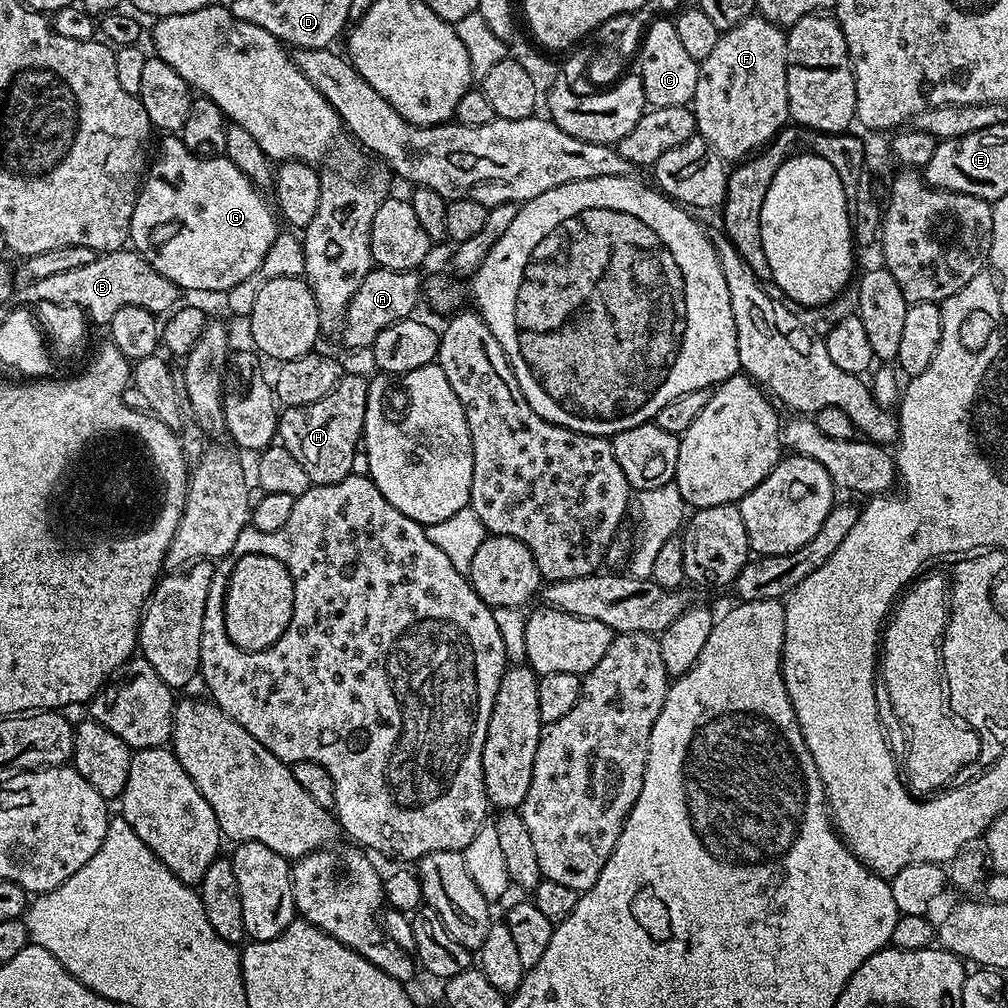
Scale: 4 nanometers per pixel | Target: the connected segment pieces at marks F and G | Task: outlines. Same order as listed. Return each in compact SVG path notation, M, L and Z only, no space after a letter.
M747 16L734 30L721 32L714 50L699 61L698 86L691 102L696 115L696 131L725 162L739 162L763 149L777 133L789 123L788 95L786 94L786 42L785 29L771 24L765 16Z
M168 134L163 137L164 141L160 144L160 153L155 153L154 159L151 161L150 167L147 169L143 185L141 187L136 205L134 206L134 214L130 222L130 244L138 255L146 258L146 262L150 262L150 266L154 266L154 270L158 270L158 274L162 274L162 278L170 278L170 282L174 282L176 287L188 292L220 292L227 294L231 288L238 286L238 282L246 282L250 278L250 274L254 274L258 270L258 266L262 266L262 258L266 258L266 250L270 250L270 246L274 242L274 238L278 234L278 216L274 211L273 205L263 200L261 189L250 182L250 178L246 178L246 174L242 174L242 170L238 170L238 166L234 166L234 162L230 162L227 156L221 154L218 156L195 156L192 151L184 145L184 141L179 135Z

